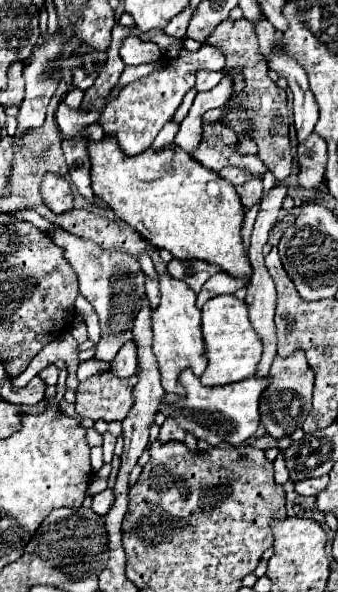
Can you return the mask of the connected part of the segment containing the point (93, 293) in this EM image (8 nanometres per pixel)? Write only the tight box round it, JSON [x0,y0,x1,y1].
[49,227,145,363]

